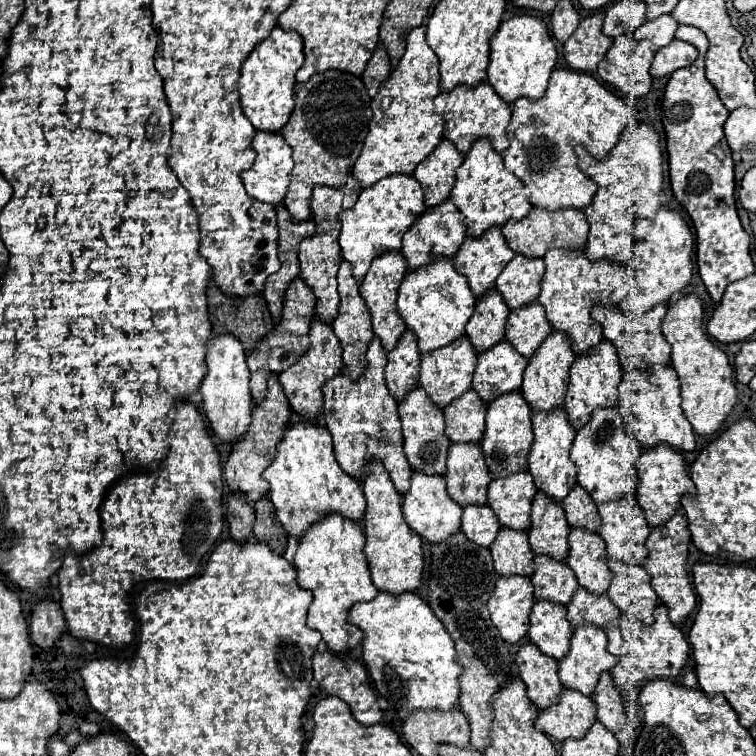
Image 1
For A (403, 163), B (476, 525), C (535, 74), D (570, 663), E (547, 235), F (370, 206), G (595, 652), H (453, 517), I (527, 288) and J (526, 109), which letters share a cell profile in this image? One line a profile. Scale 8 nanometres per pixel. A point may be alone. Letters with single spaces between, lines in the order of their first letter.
A
B
C
D G
E
F
H
I
J

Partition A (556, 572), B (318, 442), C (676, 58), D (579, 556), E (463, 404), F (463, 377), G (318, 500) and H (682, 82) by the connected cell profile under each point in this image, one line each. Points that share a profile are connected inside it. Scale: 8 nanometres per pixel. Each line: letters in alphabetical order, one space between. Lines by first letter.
A
B G
C
D
E
F
H

